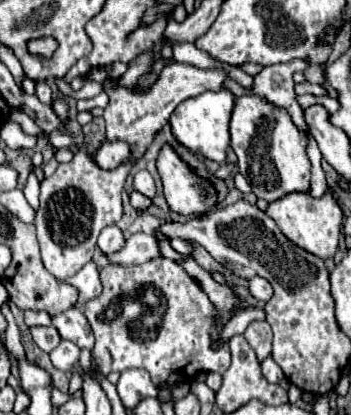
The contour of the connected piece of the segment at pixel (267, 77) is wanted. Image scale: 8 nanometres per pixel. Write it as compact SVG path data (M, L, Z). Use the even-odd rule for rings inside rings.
M292 59L288 63L278 63L278 65L268 65L264 67L258 75L254 75L254 83L248 91L286 107L286 111L290 113L292 121L302 129L306 129L304 117L302 117L302 107L296 101L296 93L294 93L294 81L292 75L296 71L306 71L310 67L310 63L306 59Z

